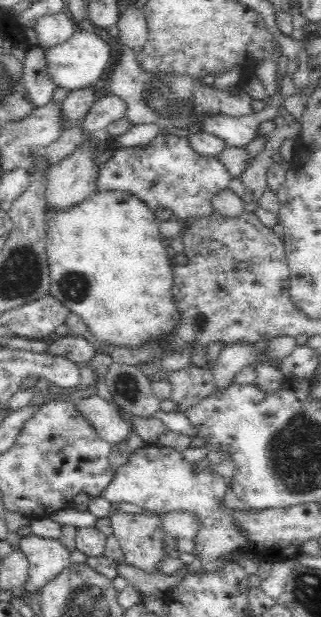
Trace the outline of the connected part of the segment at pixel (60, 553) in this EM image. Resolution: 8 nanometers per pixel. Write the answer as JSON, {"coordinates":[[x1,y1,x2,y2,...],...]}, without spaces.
{"coordinates":[[35,534,25,535,20,539,20,548,23,554,27,556,27,560,29,560,29,579,24,584,24,592,20,597,23,600,27,599,27,593,35,592,38,594,40,587,44,583,53,579,63,568,72,563,69,558,72,551,65,547,65,544,61,543,59,538,45,539]]}

